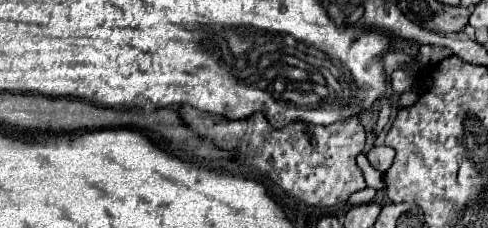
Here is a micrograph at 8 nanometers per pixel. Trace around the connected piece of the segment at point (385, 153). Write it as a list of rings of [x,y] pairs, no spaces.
[[[373,147],[369,153],[367,153],[367,159],[369,159],[369,163],[377,169],[377,171],[381,171],[381,173],[385,173],[391,165],[393,165],[393,157],[395,157],[395,151],[391,149],[391,147]]]

